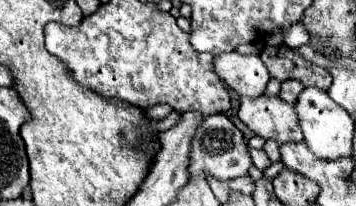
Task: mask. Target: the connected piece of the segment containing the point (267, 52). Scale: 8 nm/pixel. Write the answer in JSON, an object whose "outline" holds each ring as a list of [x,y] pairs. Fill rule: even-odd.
{"outline":[[[266,46],[260,54],[262,62],[266,64],[272,78],[278,80],[300,80],[304,86],[316,86],[316,88],[330,88],[332,76],[326,68],[316,66],[302,56],[294,54],[286,46]]]}

